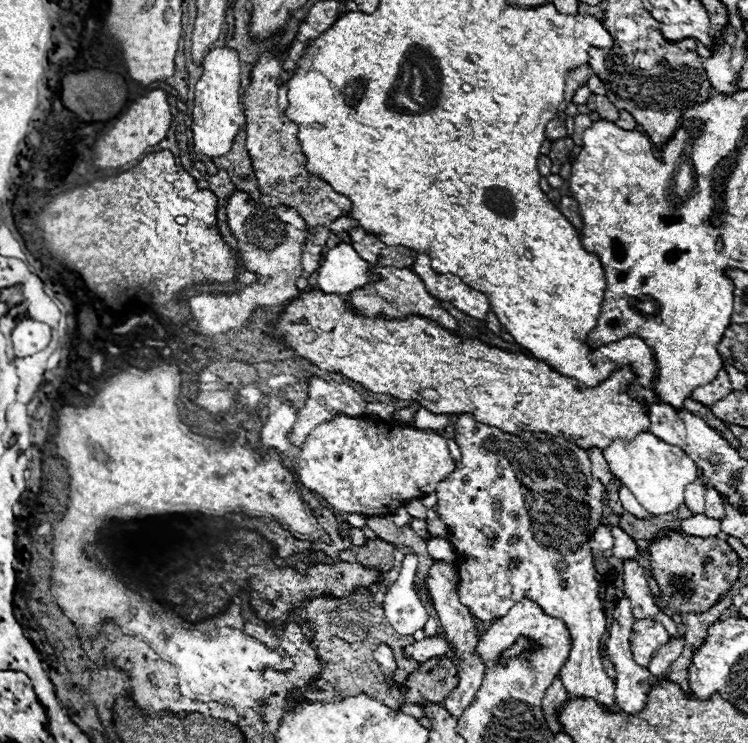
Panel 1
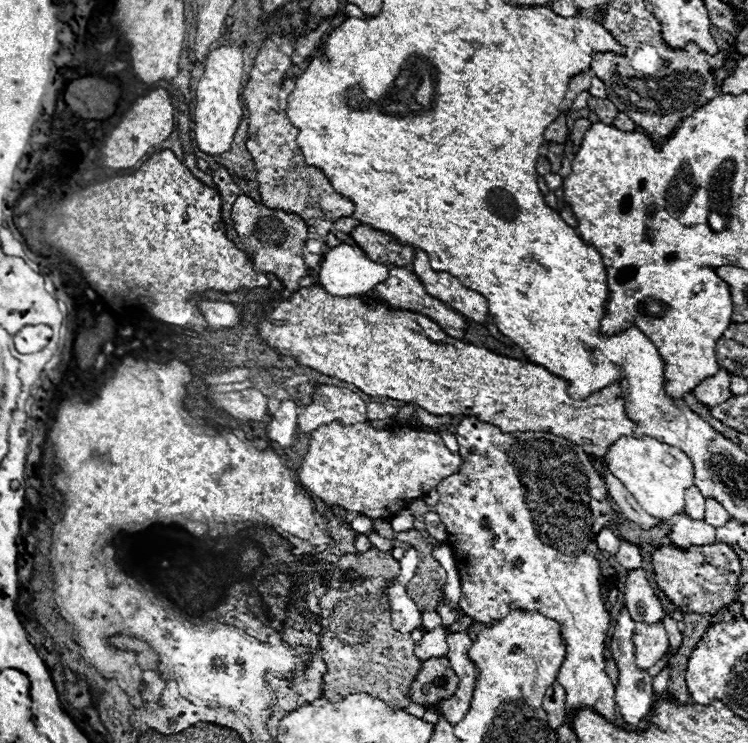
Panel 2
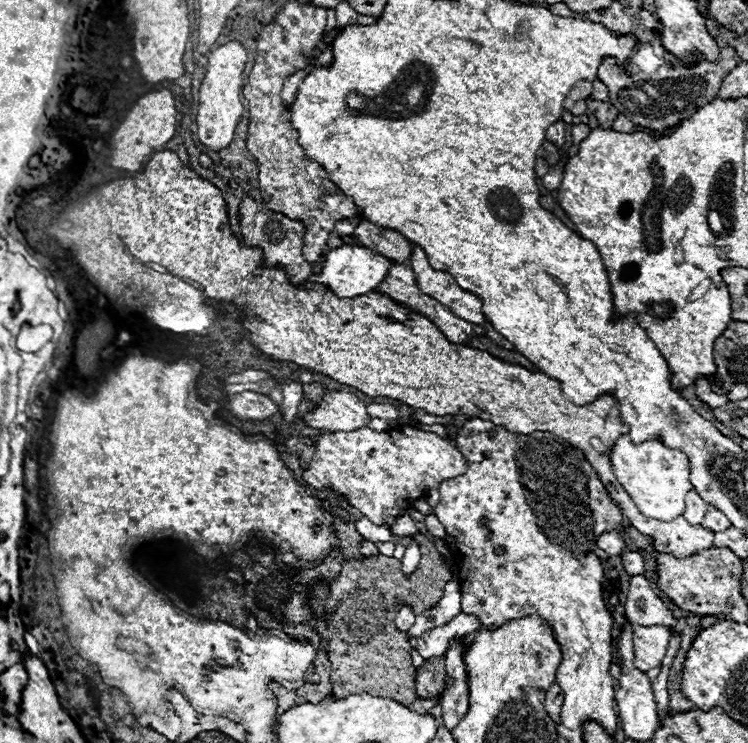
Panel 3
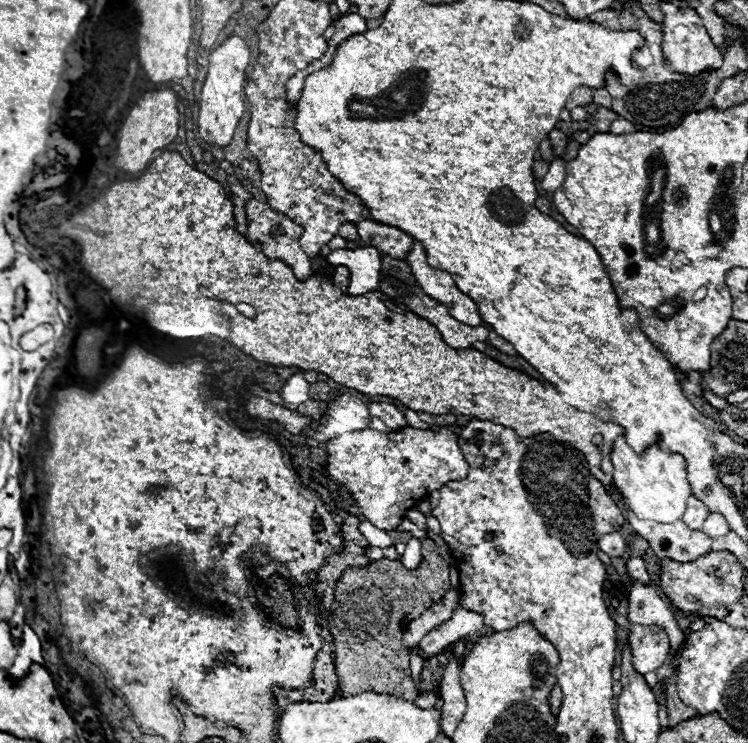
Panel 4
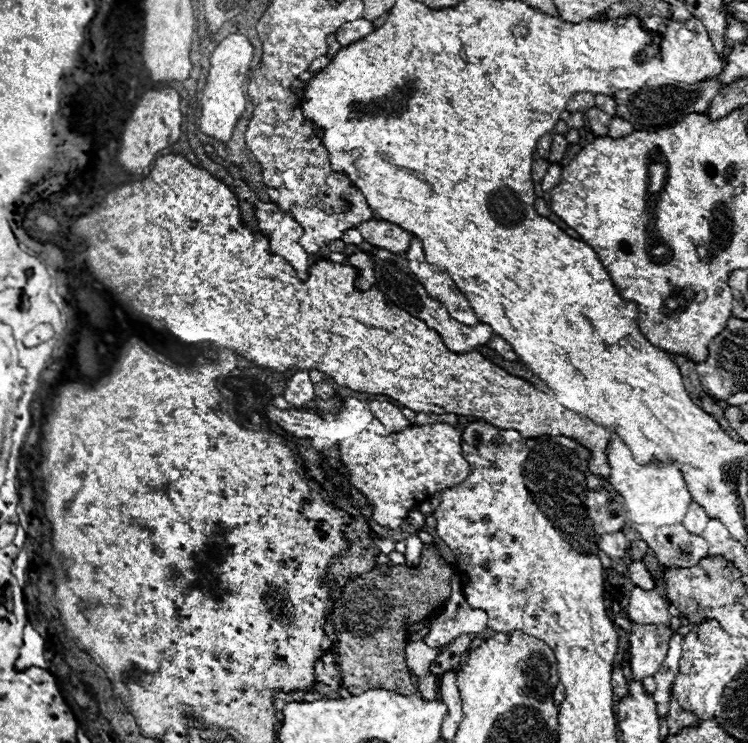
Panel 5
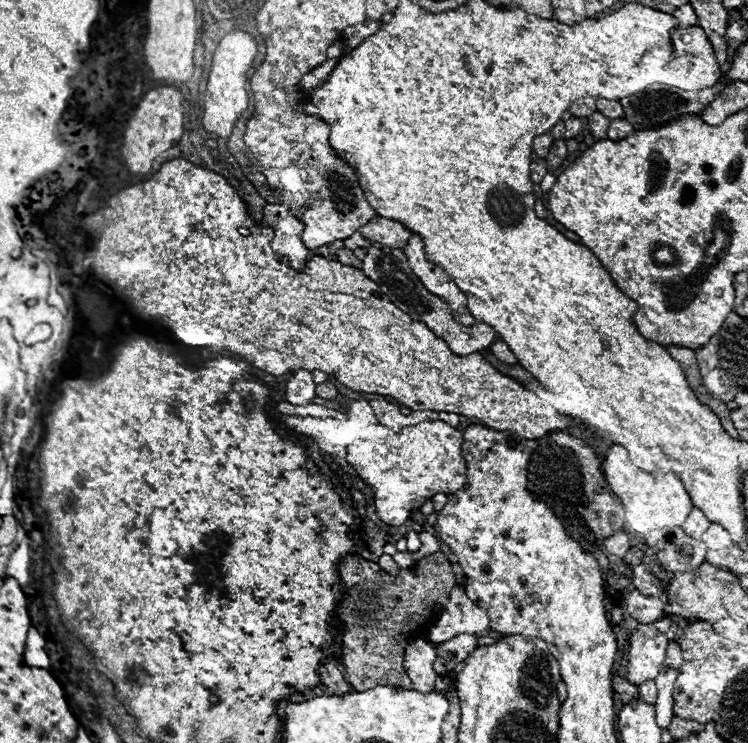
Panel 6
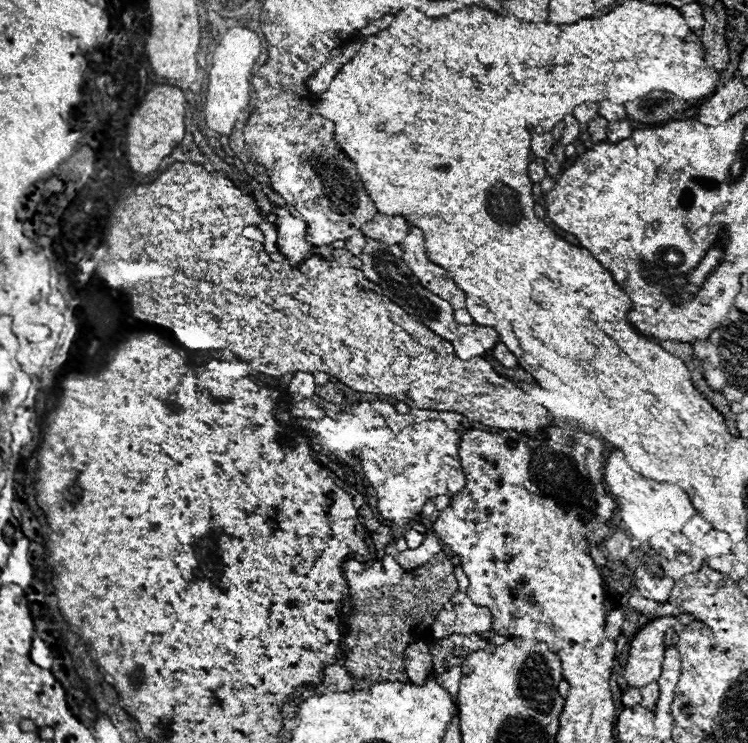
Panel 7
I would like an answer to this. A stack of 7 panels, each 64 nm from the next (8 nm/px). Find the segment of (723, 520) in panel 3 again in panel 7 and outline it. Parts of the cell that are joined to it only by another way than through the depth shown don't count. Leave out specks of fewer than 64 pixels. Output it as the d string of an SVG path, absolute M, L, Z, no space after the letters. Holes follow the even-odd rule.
M710 530L704 538L704 552L706 554L722 554L722 552L728 552L730 548L732 548L732 542L726 532Z

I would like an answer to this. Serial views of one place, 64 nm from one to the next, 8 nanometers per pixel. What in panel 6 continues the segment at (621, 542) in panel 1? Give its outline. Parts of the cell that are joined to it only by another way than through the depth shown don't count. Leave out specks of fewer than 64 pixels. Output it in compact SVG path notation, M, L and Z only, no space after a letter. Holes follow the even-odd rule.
M644 564L632 566L632 584L642 592L642 594L662 594L664 588L660 588L660 582L654 574L646 570Z

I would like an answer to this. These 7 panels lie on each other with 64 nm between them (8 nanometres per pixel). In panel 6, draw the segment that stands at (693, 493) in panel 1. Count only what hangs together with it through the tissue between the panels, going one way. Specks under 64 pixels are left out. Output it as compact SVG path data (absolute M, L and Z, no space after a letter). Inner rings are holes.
M696 506L692 508L692 512L690 512L690 516L686 518L686 522L682 524L682 528L684 528L684 532L688 534L688 536L694 536L696 540L700 540L702 538L702 534L704 534L704 530L710 526L710 520L704 516L704 512L702 510L698 510Z

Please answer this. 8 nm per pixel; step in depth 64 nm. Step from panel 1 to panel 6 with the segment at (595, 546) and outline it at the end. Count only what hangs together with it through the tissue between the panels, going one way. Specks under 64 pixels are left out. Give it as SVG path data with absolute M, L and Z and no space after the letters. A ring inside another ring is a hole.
M620 530L620 532L612 534L610 538L604 538L604 540L602 540L602 548L604 548L604 552L608 552L610 556L624 558L626 552L630 550L630 538Z

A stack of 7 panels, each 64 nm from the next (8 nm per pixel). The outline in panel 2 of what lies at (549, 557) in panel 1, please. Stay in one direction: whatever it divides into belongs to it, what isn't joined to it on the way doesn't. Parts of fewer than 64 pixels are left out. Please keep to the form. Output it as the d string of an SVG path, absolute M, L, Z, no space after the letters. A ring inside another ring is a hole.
M462 418L462 422L458 424L458 444L460 444L460 456L462 456L462 472L456 472L454 476L448 476L446 480L442 480L442 484L438 484L438 504L436 504L436 514L440 516L440 520L444 522L446 530L448 530L448 544L452 546L458 564L460 580L462 580L462 596L460 596L460 608L472 616L476 622L484 622L484 624L492 624L498 622L500 618L508 616L510 610L514 608L522 608L522 610L536 610L548 618L554 618L560 628L562 628L562 636L566 640L566 660L560 666L558 672L558 682L562 684L562 688L566 690L566 712L572 712L580 706L590 706L594 708L598 714L602 714L606 720L614 722L616 720L616 702L614 702L614 684L606 674L606 656L604 656L604 642L606 642L606 634L610 630L610 614L606 612L602 598L600 598L600 566L596 560L596 548L592 548L590 544L594 542L596 534L606 528L606 524L614 518L614 510L610 508L608 498L608 488L606 482L594 472L594 464L588 458L588 454L572 444L570 440L564 440L560 436L554 436L550 432L522 432L522 434L506 434L502 430L498 430L496 426L488 424L488 422L480 422L478 418Z

